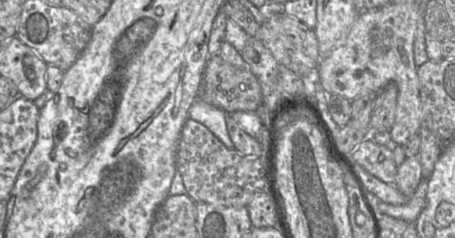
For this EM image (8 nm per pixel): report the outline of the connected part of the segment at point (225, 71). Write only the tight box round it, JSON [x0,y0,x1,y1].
[198,54,262,114]

